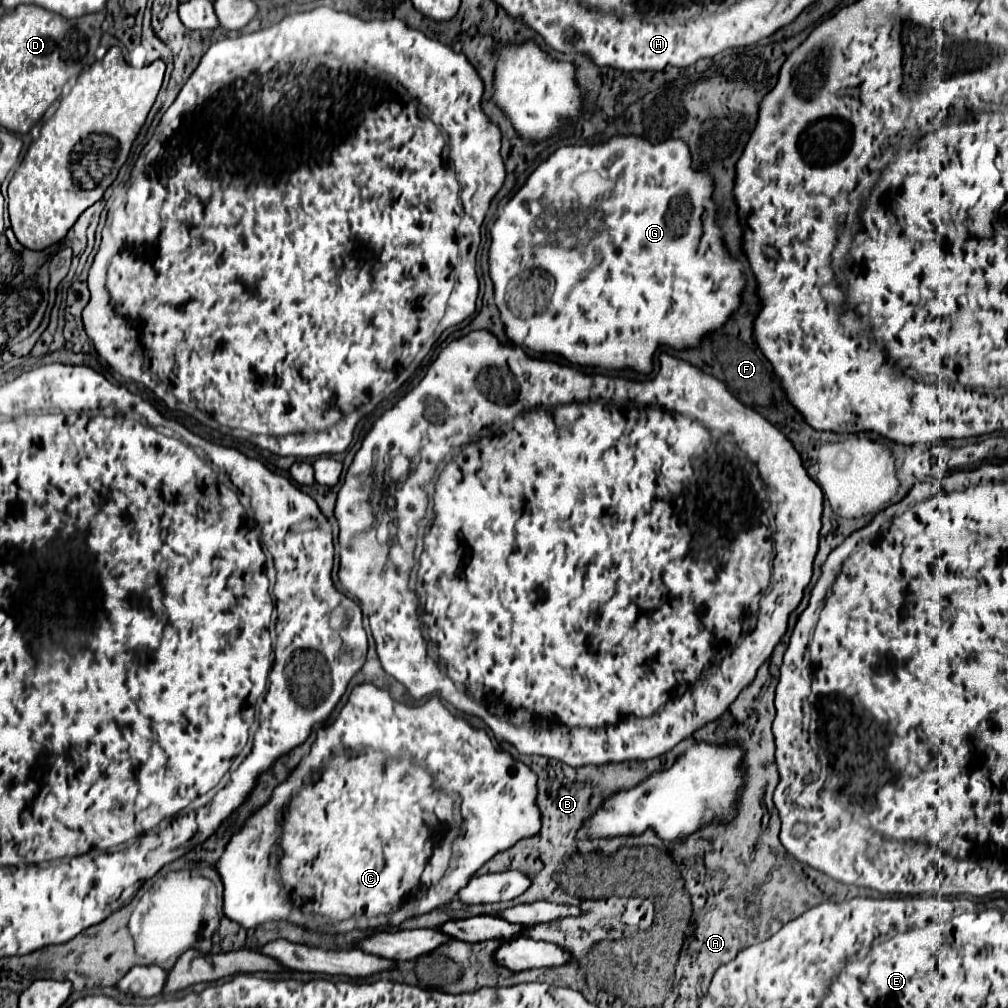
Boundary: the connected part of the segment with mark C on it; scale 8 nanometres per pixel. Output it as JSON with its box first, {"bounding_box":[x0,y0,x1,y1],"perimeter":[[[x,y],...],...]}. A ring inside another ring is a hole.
{"bounding_box":[215,684,541,932],"perimeter":[[[357,684],[351,690],[347,704],[341,708],[337,718],[329,726],[317,730],[317,738],[311,744],[309,754],[297,764],[293,772],[289,772],[289,776],[279,786],[275,786],[271,800],[263,808],[255,810],[255,814],[251,814],[245,820],[241,830],[237,830],[225,844],[223,854],[215,862],[215,870],[223,882],[223,912],[229,920],[241,924],[243,928],[257,928],[267,922],[287,920],[297,926],[317,930],[323,926],[321,918],[327,918],[333,924],[341,922],[337,928],[331,928],[331,932],[399,926],[409,918],[417,918],[433,912],[435,908],[449,906],[453,900],[457,900],[459,890],[467,886],[467,882],[475,876],[475,872],[493,854],[509,850],[519,840],[539,834],[539,830],[541,830],[541,812],[537,806],[537,774],[523,762],[513,760],[509,752],[495,748],[485,730],[471,726],[471,722],[463,716],[451,714],[437,696],[429,698],[421,706],[407,706],[395,702],[387,690],[381,690],[373,684]],[[409,758],[421,758],[421,762],[435,774],[437,782],[447,794],[459,794],[461,816],[465,824],[457,840],[455,840],[457,832],[449,834],[449,828],[443,830],[443,826],[453,824],[451,812],[447,820],[441,820],[435,814],[435,810],[449,810],[447,804],[449,796],[445,796],[435,786],[433,776],[423,764]],[[279,820],[281,820],[279,844],[283,854],[281,860],[277,862],[277,868],[273,868],[269,864],[269,854],[275,844],[275,832],[279,828]],[[451,842],[455,842],[455,862],[453,854],[449,862],[441,862],[439,848],[449,846],[453,852]],[[275,870],[279,874],[277,878],[281,886],[277,880],[271,878]],[[437,880],[441,884],[435,886],[431,894],[415,898],[415,894],[429,890],[433,884],[437,884]],[[393,912],[395,916],[391,918],[379,916],[379,914],[389,916]]]}

